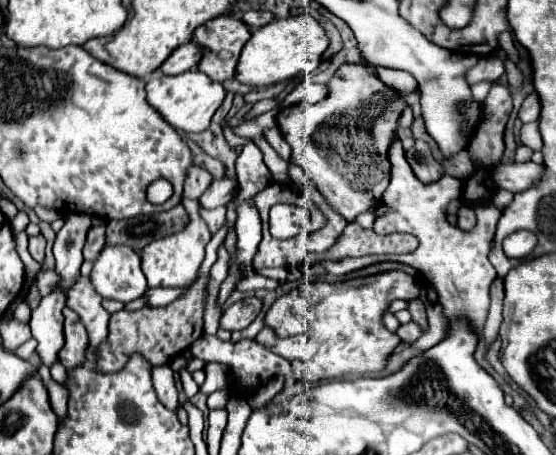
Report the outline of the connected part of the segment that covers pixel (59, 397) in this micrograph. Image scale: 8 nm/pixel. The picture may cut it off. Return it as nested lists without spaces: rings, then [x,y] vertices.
[[[39,366],[39,378],[41,378],[41,382],[45,384],[45,388],[47,388],[47,392],[49,392],[51,408],[53,408],[53,412],[57,414],[57,418],[59,418],[59,422],[61,422],[61,420],[67,416],[67,400],[69,400],[69,392],[67,392],[65,386],[59,386],[57,382],[53,382],[49,370],[45,370],[43,366]]]

